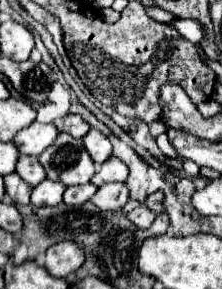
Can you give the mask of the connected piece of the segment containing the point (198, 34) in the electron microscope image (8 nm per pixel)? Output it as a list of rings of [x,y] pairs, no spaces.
[[[179,20],[179,22],[171,22],[169,26],[173,26],[175,30],[179,30],[179,34],[195,44],[199,44],[205,38],[205,30],[203,24],[199,20]]]

